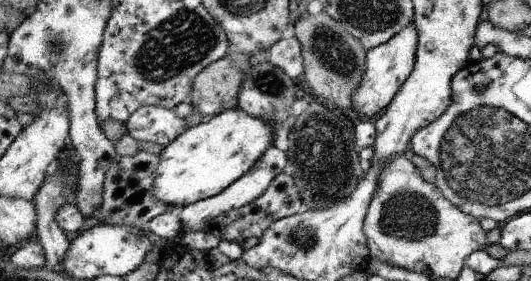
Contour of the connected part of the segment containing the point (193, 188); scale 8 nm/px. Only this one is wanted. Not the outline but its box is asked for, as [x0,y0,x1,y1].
[152,107,274,212]

